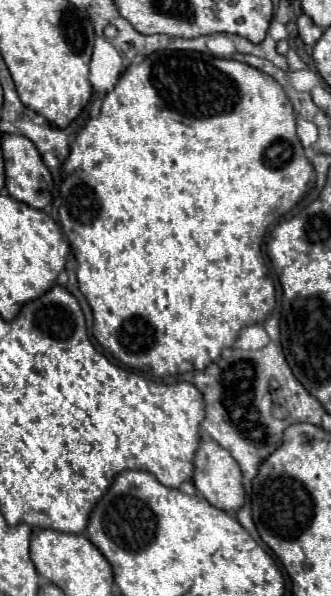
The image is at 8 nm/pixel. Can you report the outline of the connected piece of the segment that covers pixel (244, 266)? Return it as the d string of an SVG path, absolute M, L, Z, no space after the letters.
M195 51L151 53L141 63L129 65L127 71L119 77L113 91L105 95L99 117L91 119L81 129L75 143L71 145L71 155L63 163L59 221L79 263L79 289L93 309L95 339L115 359L119 359L127 367L137 367L135 371L151 373L153 377L203 371L221 355L223 349L235 345L237 335L243 327L263 323L271 315L275 307L275 285L265 267L261 245L269 226L289 213L303 197L307 197L315 183L315 169L305 157L303 145L295 133L295 121L297 115L291 101L287 99L281 85L269 75L263 75L261 71L239 61L215 59L213 55Z

